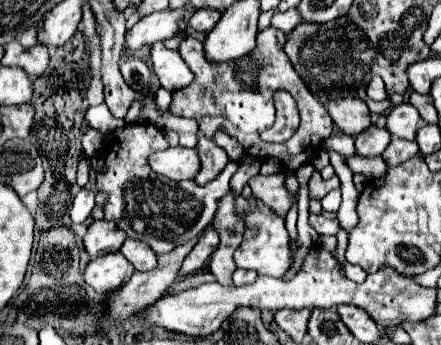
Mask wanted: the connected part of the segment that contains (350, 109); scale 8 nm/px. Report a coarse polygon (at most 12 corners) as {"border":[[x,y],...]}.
{"border":[[359,98],[329,102],[339,130],[357,136],[371,126],[369,108]]}

